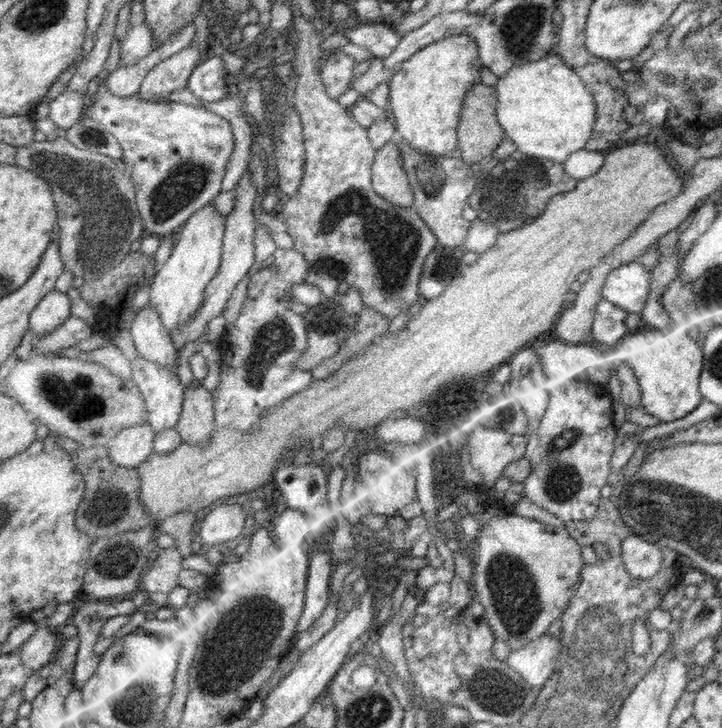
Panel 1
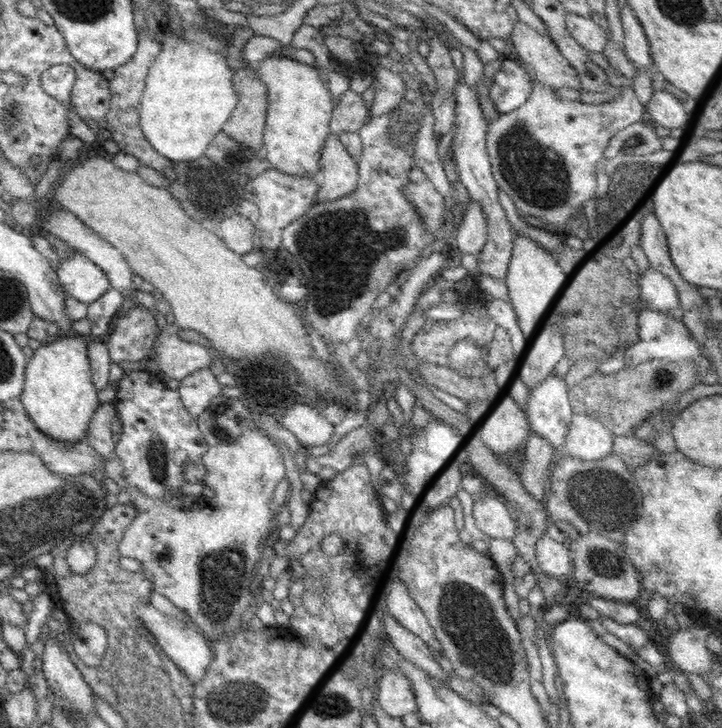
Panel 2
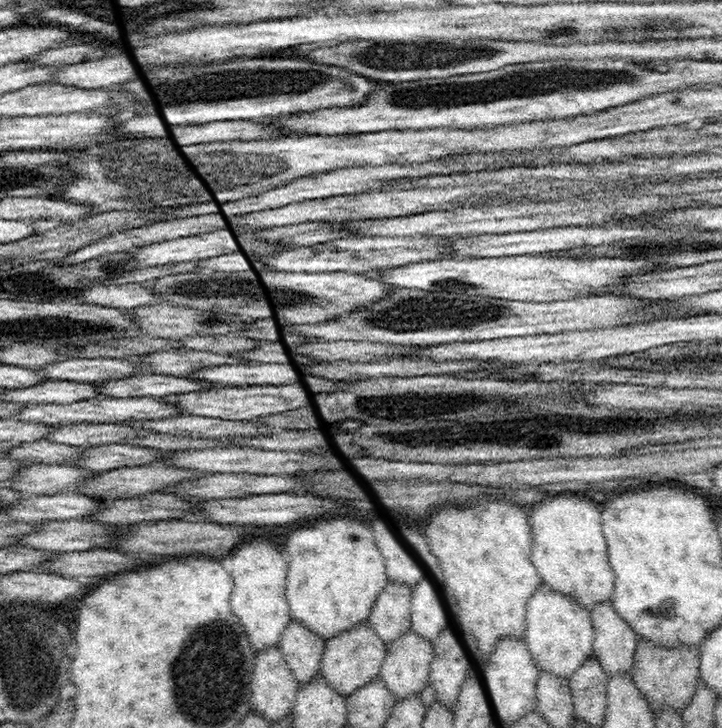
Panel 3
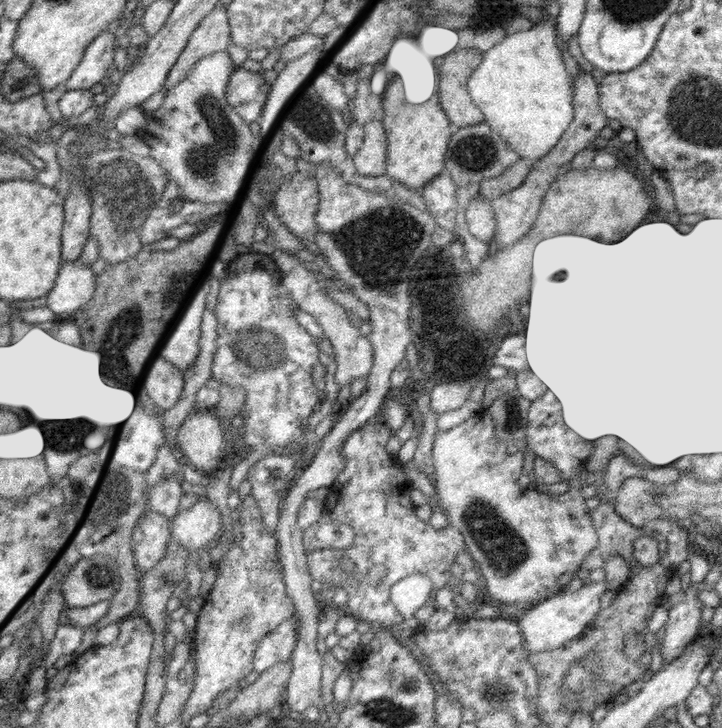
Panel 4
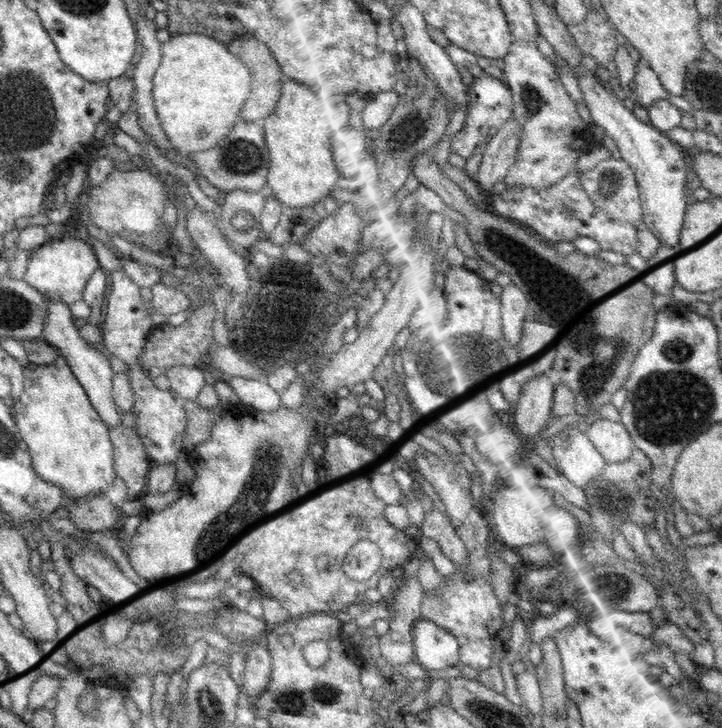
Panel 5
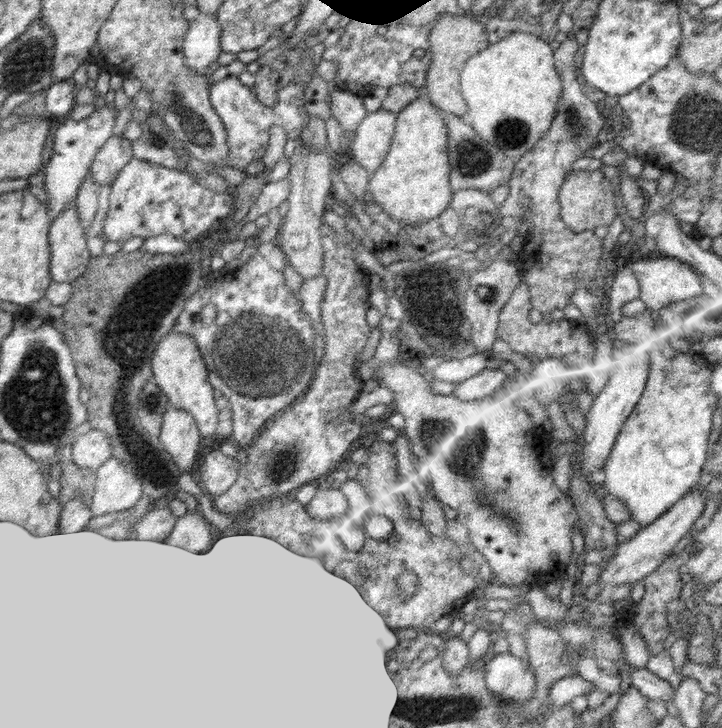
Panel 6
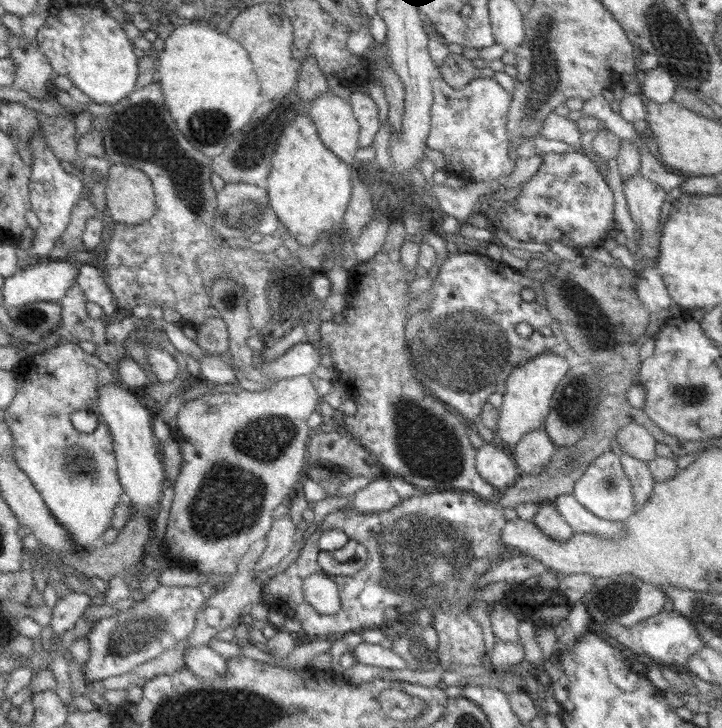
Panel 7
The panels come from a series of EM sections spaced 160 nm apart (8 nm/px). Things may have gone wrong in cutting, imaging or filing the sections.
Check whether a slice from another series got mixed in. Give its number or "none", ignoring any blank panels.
3

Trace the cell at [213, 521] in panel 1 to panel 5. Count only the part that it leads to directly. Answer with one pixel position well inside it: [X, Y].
[514, 518]

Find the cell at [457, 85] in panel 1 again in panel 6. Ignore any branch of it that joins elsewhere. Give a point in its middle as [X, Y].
[412, 184]

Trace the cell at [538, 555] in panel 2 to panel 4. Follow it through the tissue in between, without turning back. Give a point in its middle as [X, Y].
[156, 530]

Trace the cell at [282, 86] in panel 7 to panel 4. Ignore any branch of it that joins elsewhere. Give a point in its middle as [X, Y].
[460, 108]

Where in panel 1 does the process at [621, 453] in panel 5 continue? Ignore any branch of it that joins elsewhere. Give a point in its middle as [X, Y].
[136, 445]

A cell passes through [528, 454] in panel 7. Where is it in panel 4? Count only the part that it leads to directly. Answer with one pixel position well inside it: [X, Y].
[163, 380]

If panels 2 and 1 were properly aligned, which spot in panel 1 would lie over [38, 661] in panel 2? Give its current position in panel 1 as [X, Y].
[691, 656]

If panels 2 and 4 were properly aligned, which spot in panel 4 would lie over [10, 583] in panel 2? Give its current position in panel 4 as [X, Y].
[712, 580]

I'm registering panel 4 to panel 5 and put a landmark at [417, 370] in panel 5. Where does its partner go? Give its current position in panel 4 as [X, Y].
[300, 357]

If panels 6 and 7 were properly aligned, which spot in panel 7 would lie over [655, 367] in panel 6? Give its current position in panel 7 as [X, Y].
[70, 370]

